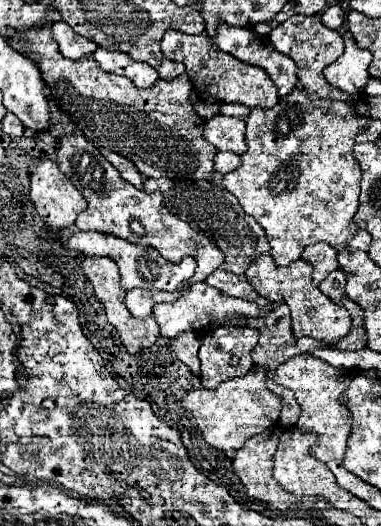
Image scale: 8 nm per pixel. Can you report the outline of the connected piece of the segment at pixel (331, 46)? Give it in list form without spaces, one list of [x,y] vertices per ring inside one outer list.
[[[291,16],[289,20],[285,20],[283,24],[279,24],[271,34],[269,34],[273,46],[277,52],[291,56],[297,66],[299,66],[299,82],[305,90],[307,96],[315,98],[327,98],[327,100],[341,100],[345,104],[349,104],[353,110],[357,108],[357,102],[353,96],[345,96],[339,90],[335,90],[333,86],[327,84],[325,76],[323,76],[323,68],[329,66],[331,62],[335,62],[341,54],[343,54],[343,38],[339,36],[337,30],[329,30],[321,24],[319,16]]]

